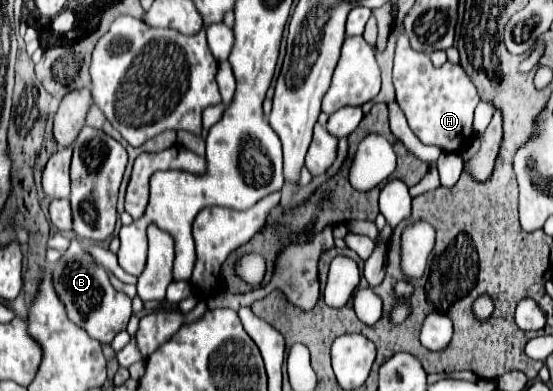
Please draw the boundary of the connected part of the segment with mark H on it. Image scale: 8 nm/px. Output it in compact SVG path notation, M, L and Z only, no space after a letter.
M401 35L395 49L395 67L393 67L393 85L397 91L397 103L403 109L411 131L425 145L439 145L447 153L463 151L474 136L472 129L473 111L479 103L476 87L461 65L445 63L433 67L427 53L415 51L407 39Z

